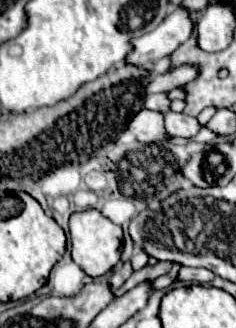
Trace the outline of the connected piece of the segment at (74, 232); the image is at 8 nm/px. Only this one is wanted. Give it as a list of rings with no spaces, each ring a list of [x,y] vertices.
[[[98,209],[72,213],[72,217],[70,217],[70,237],[72,237],[72,259],[90,277],[100,277],[100,275],[108,273],[120,261],[122,227],[112,223],[110,219],[106,219]]]

